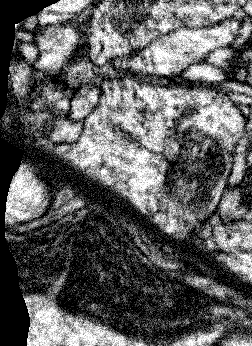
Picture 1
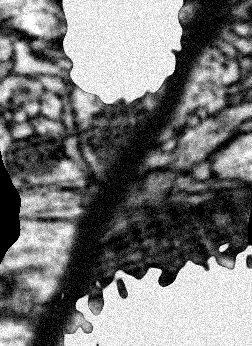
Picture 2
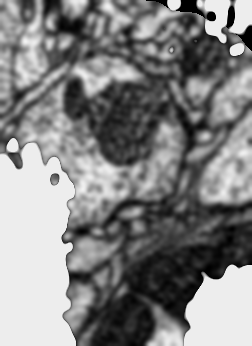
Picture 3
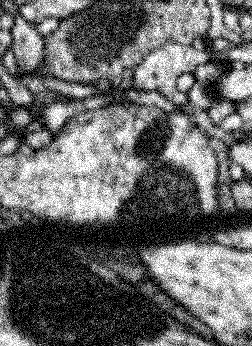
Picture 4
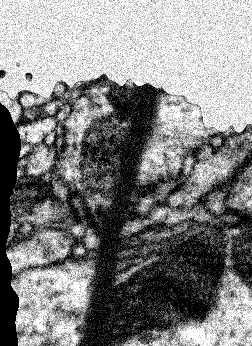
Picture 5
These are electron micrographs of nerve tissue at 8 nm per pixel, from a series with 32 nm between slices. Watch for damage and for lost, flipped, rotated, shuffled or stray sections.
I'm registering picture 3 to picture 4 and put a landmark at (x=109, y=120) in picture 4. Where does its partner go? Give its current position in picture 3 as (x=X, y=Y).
(x=35, y=124)

